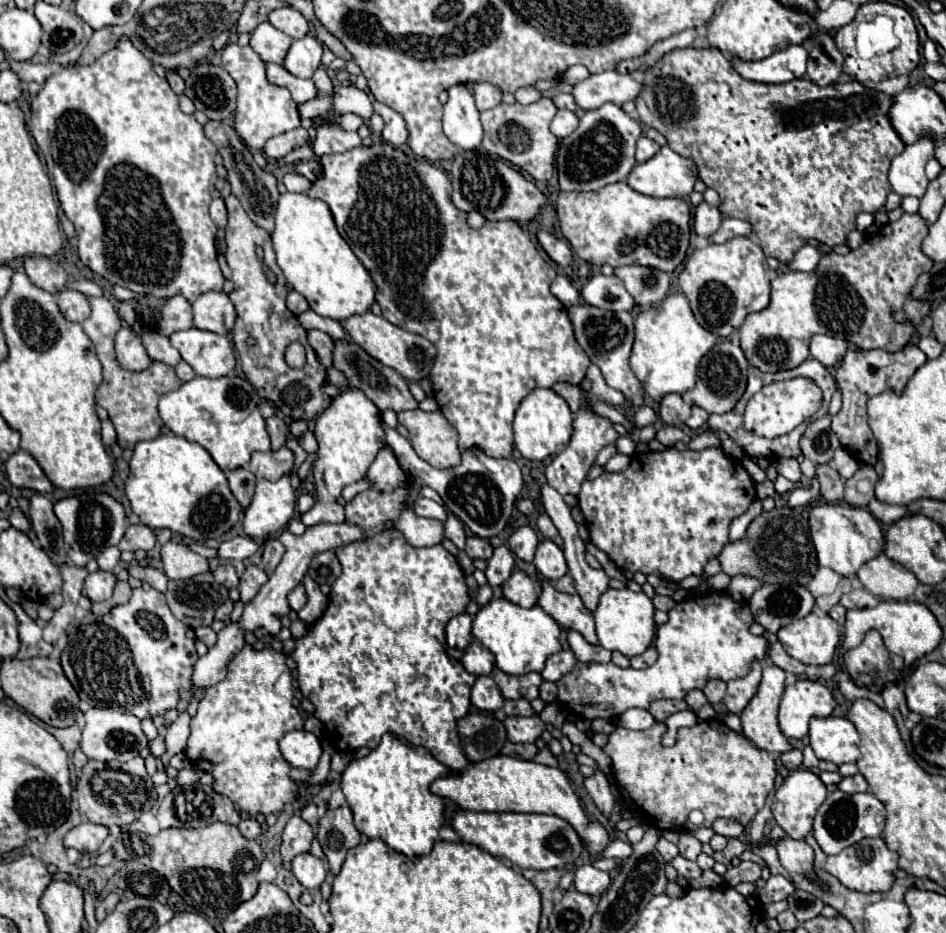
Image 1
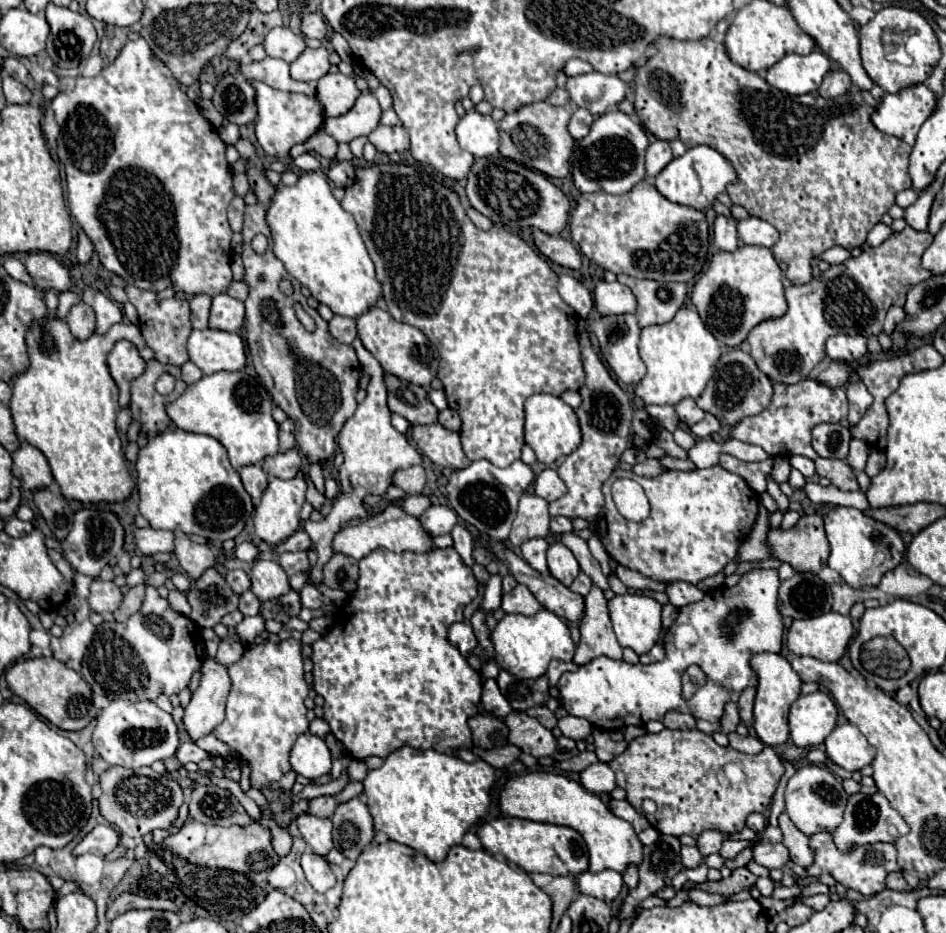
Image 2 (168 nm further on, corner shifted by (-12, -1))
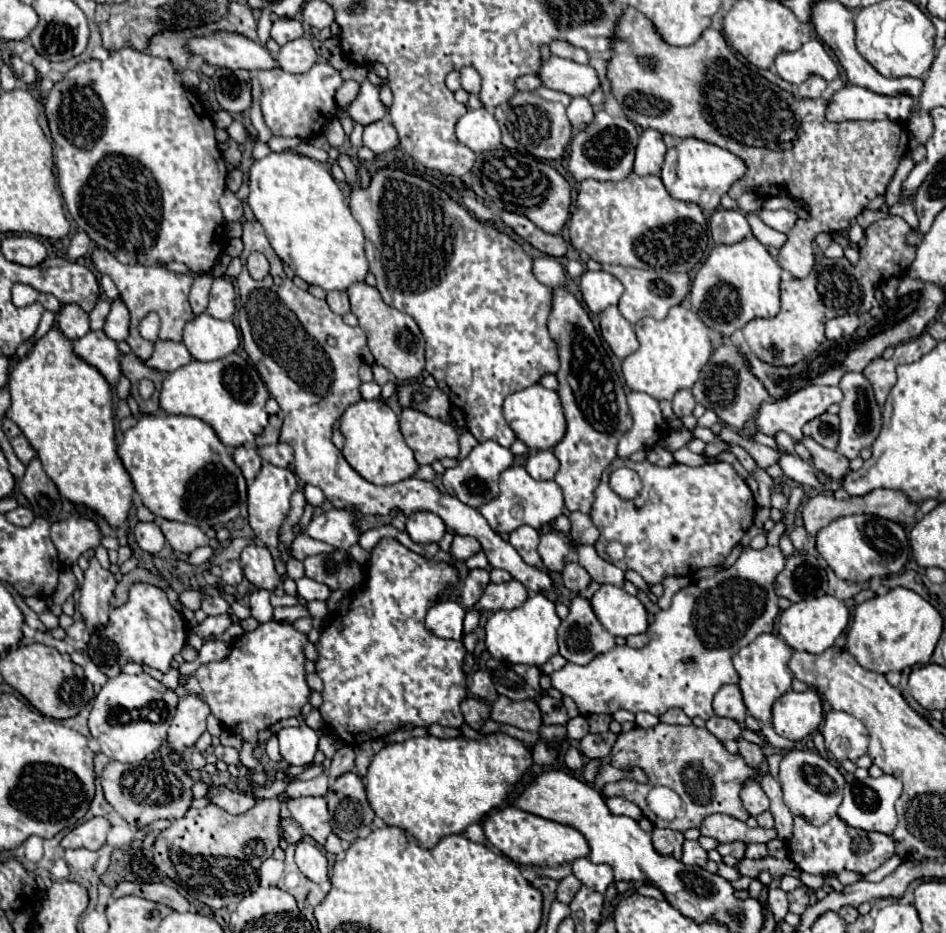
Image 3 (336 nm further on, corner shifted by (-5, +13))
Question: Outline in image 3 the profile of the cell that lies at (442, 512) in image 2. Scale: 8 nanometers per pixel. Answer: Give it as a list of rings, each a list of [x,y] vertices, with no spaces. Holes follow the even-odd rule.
[[[415,513],[407,519],[407,533],[415,543],[439,543],[445,531],[445,523],[433,513]]]

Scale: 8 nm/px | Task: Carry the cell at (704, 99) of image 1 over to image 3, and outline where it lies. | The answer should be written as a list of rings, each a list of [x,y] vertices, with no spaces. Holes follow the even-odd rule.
[[[627,7],[615,23],[611,59],[607,61],[607,79],[625,117],[643,129],[655,129],[679,139],[695,137],[741,157],[747,173],[737,181],[729,197],[739,199],[741,193],[753,191],[765,197],[791,197],[809,203],[809,217],[799,219],[787,233],[787,243],[779,251],[779,265],[795,277],[807,277],[813,271],[813,239],[817,233],[833,233],[851,225],[851,221],[867,209],[869,201],[887,191],[891,177],[903,155],[909,151],[907,127],[895,121],[825,121],[825,99],[801,101],[777,85],[769,83],[751,65],[745,65],[727,47],[717,29],[707,29],[701,39],[689,47],[667,45],[651,21],[633,7]]]

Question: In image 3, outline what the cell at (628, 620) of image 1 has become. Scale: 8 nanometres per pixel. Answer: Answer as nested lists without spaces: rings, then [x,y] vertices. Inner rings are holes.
[[[601,585],[591,599],[591,607],[613,637],[639,635],[647,629],[647,611],[643,603],[621,587]]]

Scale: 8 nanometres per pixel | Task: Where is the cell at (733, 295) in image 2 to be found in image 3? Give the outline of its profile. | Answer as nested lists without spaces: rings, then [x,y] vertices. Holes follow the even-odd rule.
[[[753,235],[737,245],[717,245],[693,279],[691,305],[707,327],[729,337],[755,317],[775,317],[779,313],[781,273],[783,269]]]

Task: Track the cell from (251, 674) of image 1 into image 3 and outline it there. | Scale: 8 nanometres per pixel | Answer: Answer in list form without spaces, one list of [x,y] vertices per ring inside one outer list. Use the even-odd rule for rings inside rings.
[[[279,621],[261,623],[255,631],[243,633],[233,641],[231,653],[223,661],[205,663],[195,671],[211,713],[245,741],[255,741],[257,731],[299,715],[311,695],[305,679],[305,643],[305,633]]]

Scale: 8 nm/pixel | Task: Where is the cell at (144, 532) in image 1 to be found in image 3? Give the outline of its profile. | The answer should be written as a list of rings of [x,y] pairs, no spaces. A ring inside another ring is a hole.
[[[137,523],[135,539],[137,539],[137,545],[151,555],[159,553],[165,545],[165,537],[157,523]]]

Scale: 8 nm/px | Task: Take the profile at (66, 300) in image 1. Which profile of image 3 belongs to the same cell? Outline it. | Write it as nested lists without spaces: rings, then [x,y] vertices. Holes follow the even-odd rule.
[[[63,305],[57,317],[57,327],[67,339],[75,341],[89,333],[89,315],[79,305]]]

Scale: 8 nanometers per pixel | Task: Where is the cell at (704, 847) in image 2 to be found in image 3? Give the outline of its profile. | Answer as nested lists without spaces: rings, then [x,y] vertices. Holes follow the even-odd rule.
[[[709,815],[703,825],[701,825],[701,835],[713,837],[719,843],[733,843],[742,841],[743,843],[769,843],[771,839],[777,839],[775,829],[749,829],[743,821],[737,821],[735,817],[729,815]]]

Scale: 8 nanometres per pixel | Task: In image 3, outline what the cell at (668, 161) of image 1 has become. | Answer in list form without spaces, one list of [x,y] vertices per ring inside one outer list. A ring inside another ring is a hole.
[[[683,139],[679,143],[679,147],[673,147],[667,151],[661,179],[671,197],[675,197],[679,201],[695,203],[707,211],[715,211],[721,205],[719,203],[721,197],[731,189],[731,185],[735,181],[739,181],[745,175],[745,171],[747,171],[745,161],[739,159],[737,155],[733,155],[717,145],[699,141],[699,139]]]

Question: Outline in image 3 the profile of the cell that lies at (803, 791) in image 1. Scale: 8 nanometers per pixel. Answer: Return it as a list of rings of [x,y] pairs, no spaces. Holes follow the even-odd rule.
[[[789,751],[779,765],[779,783],[783,787],[785,805],[793,815],[807,819],[813,825],[825,825],[839,809],[843,799],[845,779],[839,769],[813,751]]]

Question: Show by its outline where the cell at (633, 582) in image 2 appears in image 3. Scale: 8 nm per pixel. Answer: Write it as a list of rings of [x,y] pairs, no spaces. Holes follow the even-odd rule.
[[[571,513],[571,531],[569,531],[569,539],[573,545],[593,545],[599,537],[599,531],[595,529],[593,521],[589,515],[583,513]]]

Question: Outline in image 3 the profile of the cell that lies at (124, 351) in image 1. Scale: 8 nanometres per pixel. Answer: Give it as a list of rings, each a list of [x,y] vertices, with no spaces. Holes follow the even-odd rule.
[[[89,331],[85,337],[73,341],[73,351],[85,363],[95,367],[111,385],[117,385],[121,375],[119,349],[103,331]]]

